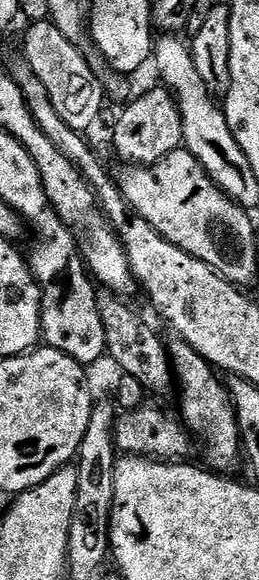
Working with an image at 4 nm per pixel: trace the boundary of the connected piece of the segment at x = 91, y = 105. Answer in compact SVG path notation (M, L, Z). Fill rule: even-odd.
M47 19L34 21L27 26L24 33L23 60L27 61L34 75L46 87L50 99L54 103L54 111L66 119L71 129L88 131L87 129L100 117L100 108L106 102L106 94L100 86L100 80L92 74L92 68L86 63L80 49L54 27L54 23Z

